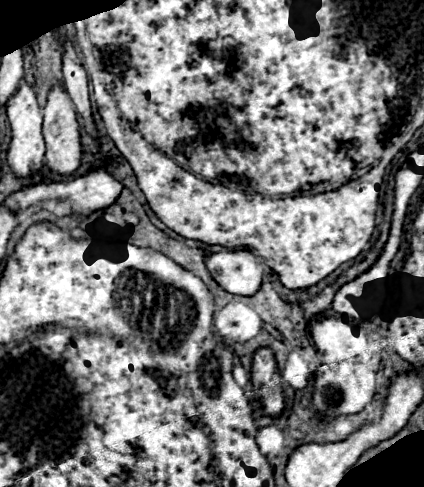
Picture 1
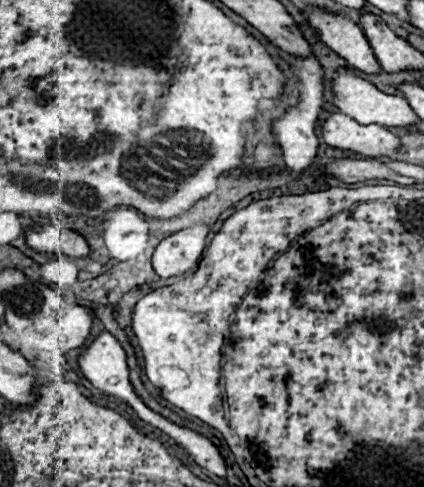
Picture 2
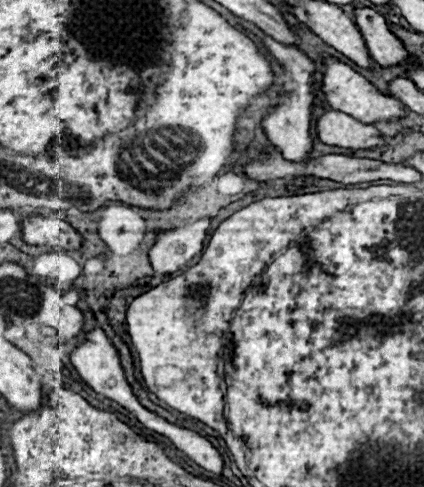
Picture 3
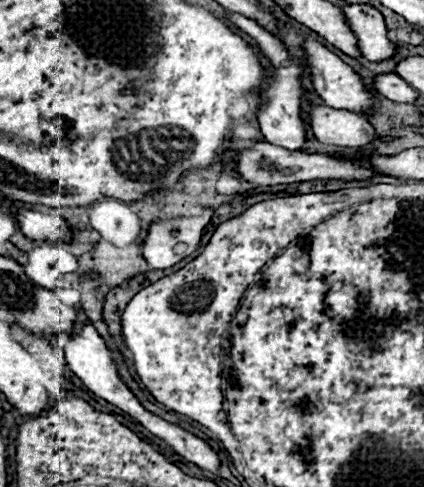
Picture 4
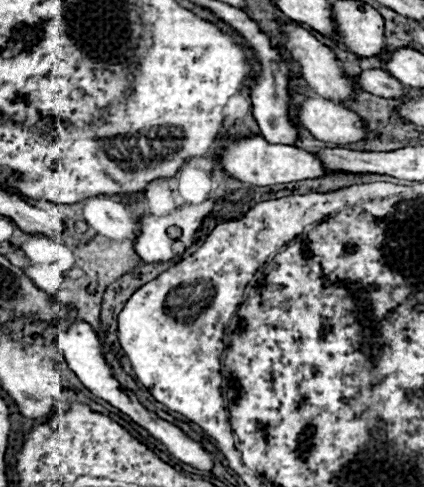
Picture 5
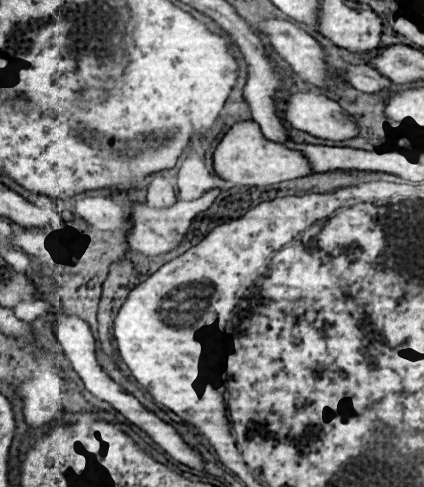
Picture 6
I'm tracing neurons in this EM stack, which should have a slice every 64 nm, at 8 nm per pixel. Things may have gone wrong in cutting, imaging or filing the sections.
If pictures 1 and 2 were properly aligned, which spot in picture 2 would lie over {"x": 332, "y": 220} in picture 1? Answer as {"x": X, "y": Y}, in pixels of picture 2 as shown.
{"x": 192, "y": 364}

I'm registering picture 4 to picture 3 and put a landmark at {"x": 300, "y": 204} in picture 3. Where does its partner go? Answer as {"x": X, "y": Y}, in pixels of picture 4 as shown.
{"x": 300, "y": 204}

